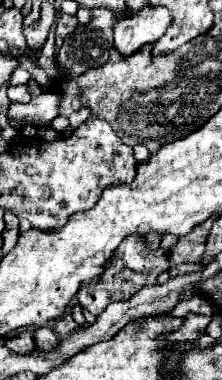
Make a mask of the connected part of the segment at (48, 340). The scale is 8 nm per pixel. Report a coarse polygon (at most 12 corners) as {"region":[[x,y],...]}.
{"region":[[35,328],[37,348],[51,350],[59,342],[51,328]]}

